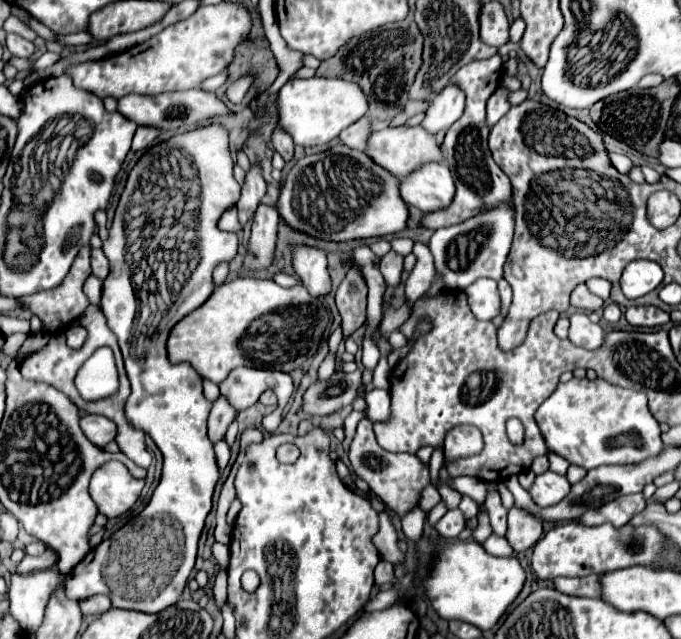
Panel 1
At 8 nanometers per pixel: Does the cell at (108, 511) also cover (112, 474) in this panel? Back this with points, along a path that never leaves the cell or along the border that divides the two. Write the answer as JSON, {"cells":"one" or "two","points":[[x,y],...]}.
{"cells":"one","points":[[116,494]]}

